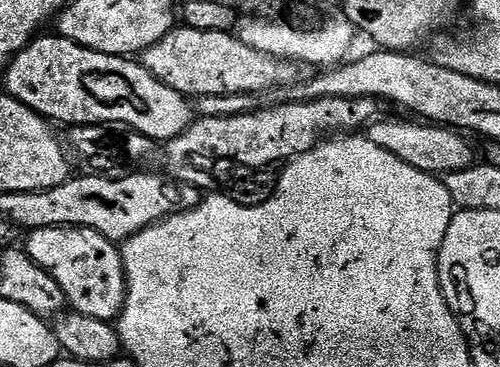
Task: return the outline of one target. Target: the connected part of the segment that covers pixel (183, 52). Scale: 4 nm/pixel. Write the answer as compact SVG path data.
M182 25L174 28L159 44L151 44L143 55L143 64L155 80L167 84L167 88L175 88L175 92L196 100L203 96L227 96L228 94L262 94L264 90L272 90L282 84L292 84L302 77L302 63L286 61L284 65L272 58L267 52L259 52L247 44L243 44L236 33L230 31L197 31L193 27Z

